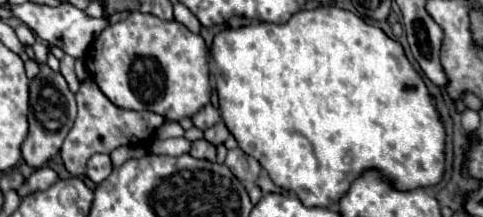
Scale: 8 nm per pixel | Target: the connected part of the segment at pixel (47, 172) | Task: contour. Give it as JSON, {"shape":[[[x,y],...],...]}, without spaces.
{"shape":[[[41,167],[41,169],[37,169],[37,171],[17,189],[17,193],[19,193],[21,197],[25,197],[25,195],[35,193],[35,191],[45,191],[45,189],[49,189],[57,179],[59,179],[59,177],[57,177],[57,173],[55,173],[53,169]]]}

